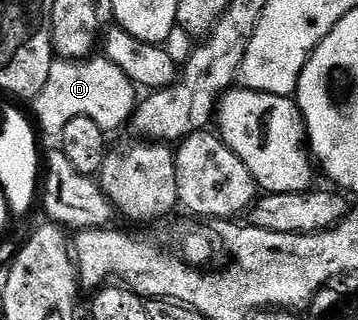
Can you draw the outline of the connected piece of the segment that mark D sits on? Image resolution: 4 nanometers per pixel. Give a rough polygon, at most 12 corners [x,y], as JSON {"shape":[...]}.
{"shape":[[104,55],[54,60],[31,101],[53,139],[80,117],[128,126],[138,86]]}

